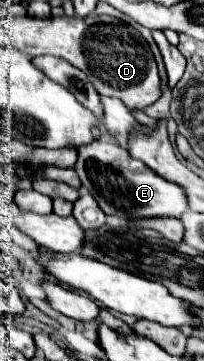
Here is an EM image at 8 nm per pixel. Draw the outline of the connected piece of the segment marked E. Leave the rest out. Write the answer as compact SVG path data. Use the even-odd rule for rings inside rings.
M98 140L78 148L78 162L74 168L82 180L82 186L98 200L104 214L118 216L122 220L148 220L148 218L180 218L188 208L186 192L150 170L144 162L132 158L124 148L114 142Z

